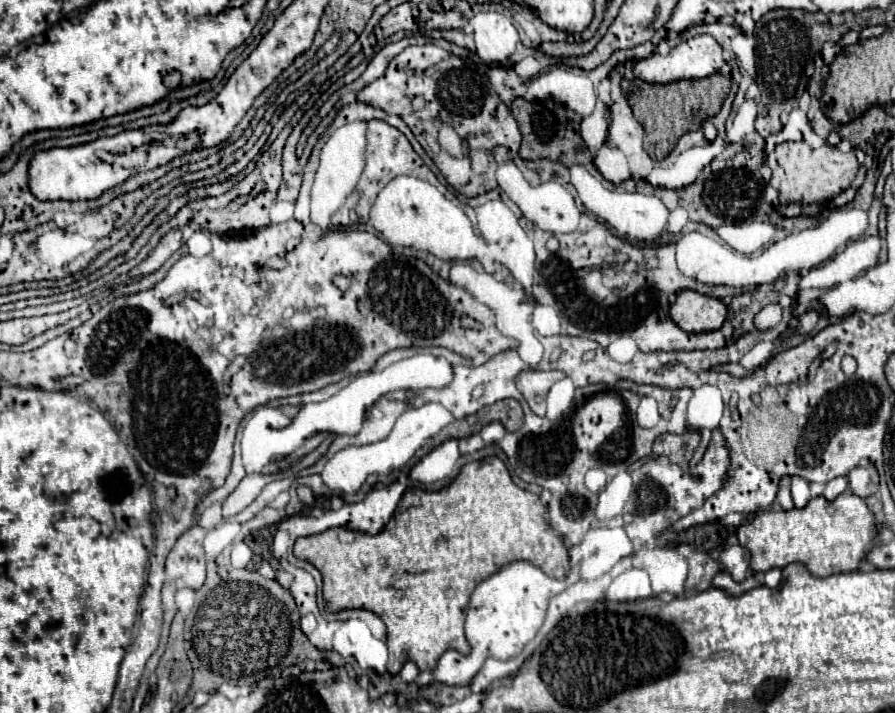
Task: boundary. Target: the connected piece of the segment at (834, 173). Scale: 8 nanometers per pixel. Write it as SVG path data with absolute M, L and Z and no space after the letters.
M805 141L801 143L781 143L767 157L767 165L773 175L769 185L779 191L781 203L823 203L835 199L841 191L851 187L851 181L857 175L859 163L855 153L841 153L835 147L823 145L819 149L811 149Z

